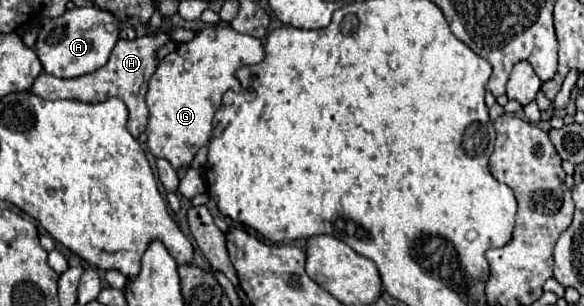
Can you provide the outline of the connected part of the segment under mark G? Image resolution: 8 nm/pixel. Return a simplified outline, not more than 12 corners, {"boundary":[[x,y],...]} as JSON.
{"boundary":[[203,28],[149,82],[147,146],[177,170],[211,138],[259,38]]}

